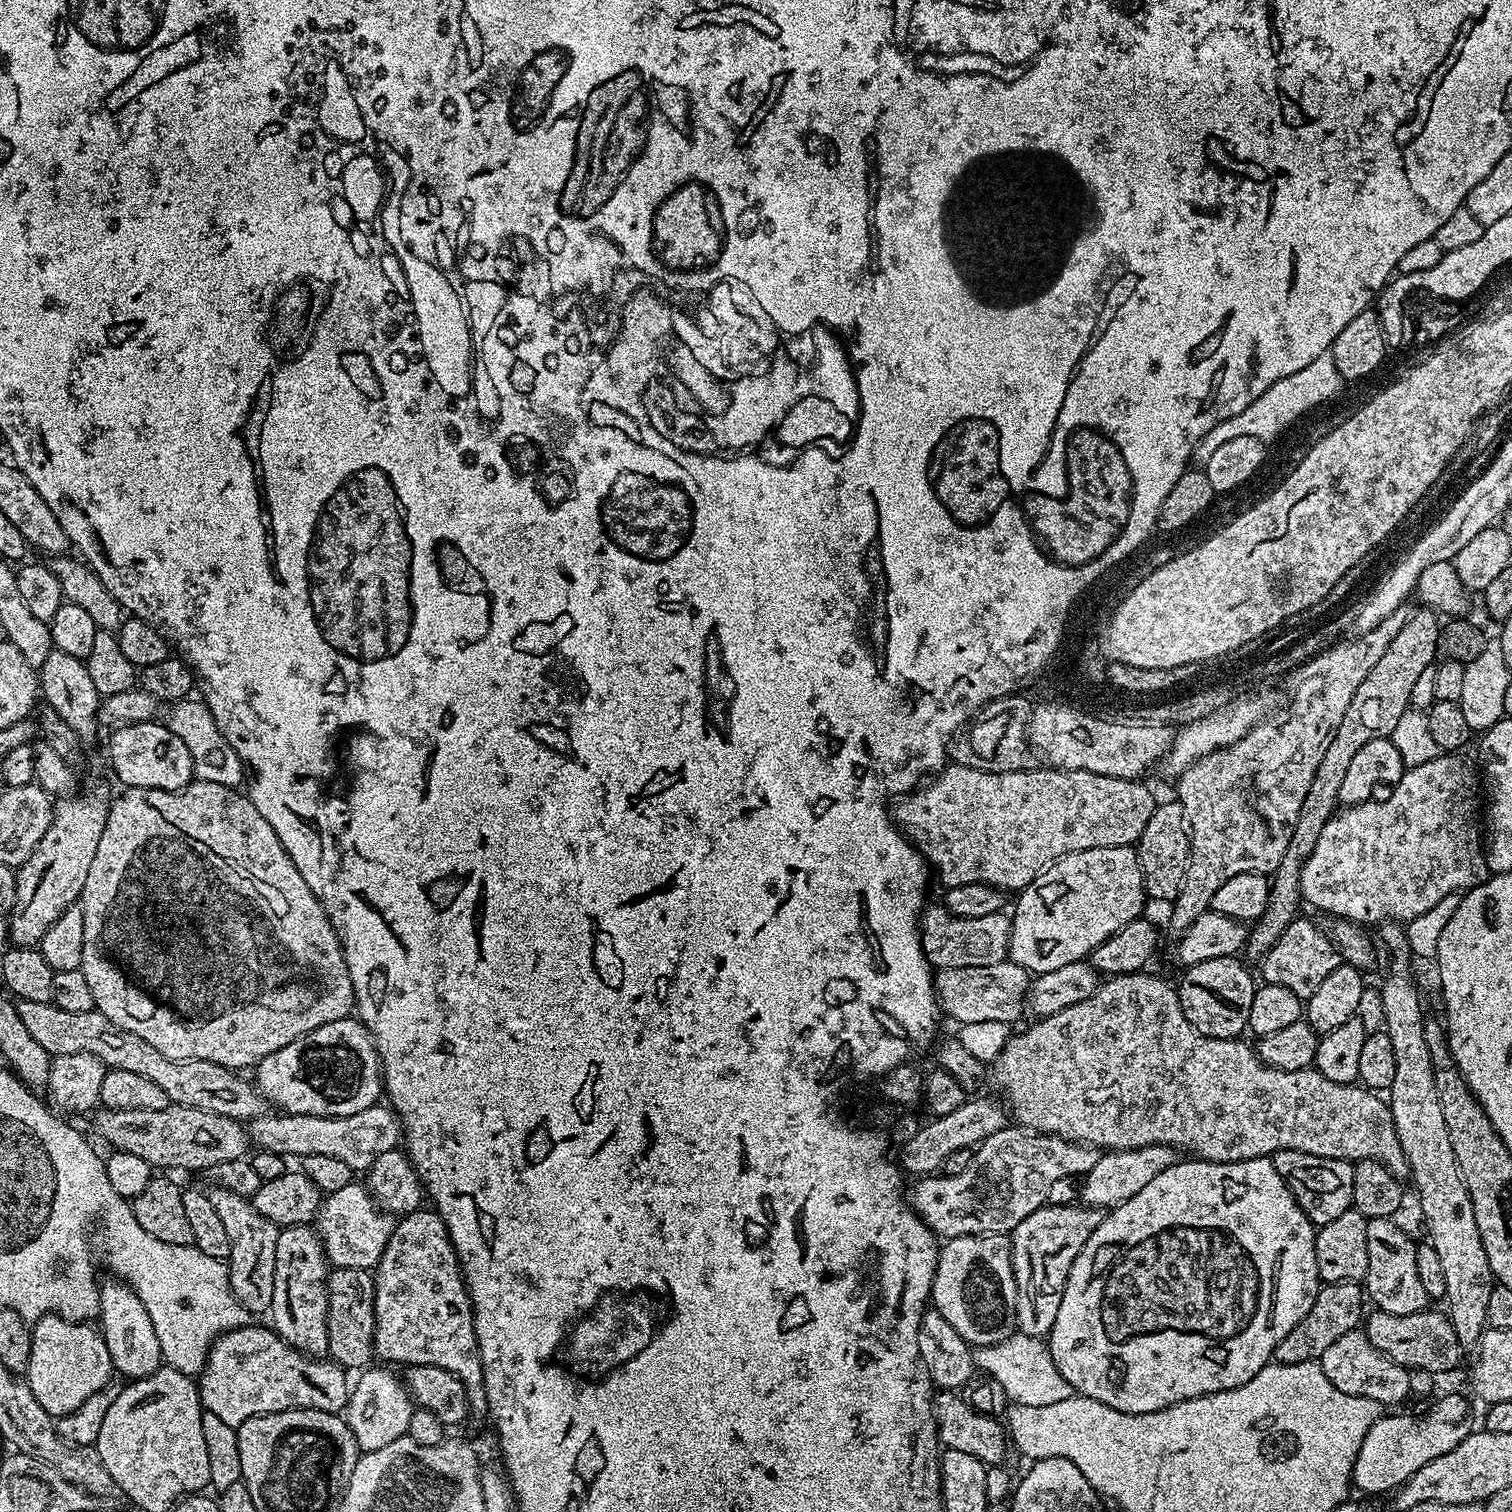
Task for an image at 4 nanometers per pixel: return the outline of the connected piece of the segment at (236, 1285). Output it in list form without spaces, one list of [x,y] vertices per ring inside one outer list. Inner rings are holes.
[[[217,1187],[208,1192],[208,1197],[220,1221],[226,1225],[226,1234],[230,1238],[230,1254],[226,1263],[234,1298],[238,1298],[249,1314],[267,1313],[274,1298],[274,1254],[278,1251],[280,1229],[270,1222],[270,1218],[262,1218],[262,1214],[254,1210],[249,1197]]]

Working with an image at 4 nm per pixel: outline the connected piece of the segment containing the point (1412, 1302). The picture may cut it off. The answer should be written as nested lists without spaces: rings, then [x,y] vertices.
[[[1374,1218],[1366,1226],[1366,1250],[1369,1263],[1362,1281],[1366,1296],[1377,1309],[1390,1314],[1414,1314],[1425,1311],[1430,1301],[1418,1274],[1417,1241],[1412,1241],[1392,1218]]]

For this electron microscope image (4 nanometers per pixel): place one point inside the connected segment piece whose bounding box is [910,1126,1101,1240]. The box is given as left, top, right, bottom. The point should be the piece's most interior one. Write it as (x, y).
(1009, 1176)

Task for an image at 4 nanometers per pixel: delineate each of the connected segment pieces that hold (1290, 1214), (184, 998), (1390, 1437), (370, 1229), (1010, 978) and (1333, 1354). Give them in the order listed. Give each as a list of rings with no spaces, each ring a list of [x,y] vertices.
[[[1269,1157],[1225,1164],[1195,1158],[1177,1159],[1143,1190],[1138,1190],[1134,1198],[1111,1209],[1098,1230],[1090,1234],[1078,1258],[1074,1258],[1074,1266],[1070,1266],[1066,1286],[1062,1290],[1058,1318],[1054,1318],[1054,1326],[1046,1337],[1054,1366],[1058,1366],[1062,1378],[1070,1382],[1073,1393],[1089,1396],[1114,1410],[1130,1414],[1157,1412],[1183,1400],[1234,1390],[1250,1382],[1250,1378],[1254,1378],[1254,1374],[1258,1374],[1258,1370],[1262,1370],[1275,1357],[1278,1342],[1282,1342],[1282,1338],[1286,1338],[1286,1334],[1290,1334],[1290,1330],[1294,1330],[1294,1326],[1310,1314],[1310,1306],[1314,1306],[1314,1298],[1318,1298],[1322,1281],[1318,1274],[1318,1262],[1314,1258],[1316,1233],[1317,1229],[1308,1220],[1302,1206],[1298,1206],[1294,1194],[1286,1186],[1282,1174],[1274,1170]]]
[[[193,779],[191,784],[187,784],[182,790],[150,790],[149,788],[124,788],[121,796],[114,799],[108,805],[108,817],[106,826],[102,830],[102,839],[98,841],[98,850],[94,853],[94,862],[90,862],[90,874],[86,874],[86,886],[82,886],[82,894],[78,901],[78,906],[82,910],[82,962],[79,970],[86,974],[86,982],[90,985],[90,990],[94,994],[96,1003],[95,1011],[100,1012],[114,1026],[122,1030],[130,1030],[130,1034],[138,1034],[145,1042],[150,1042],[158,1054],[166,1054],[166,1058],[171,1060],[205,1060],[214,1062],[218,1066],[226,1066],[233,1070],[251,1069],[260,1063],[262,1058],[274,1054],[274,1050],[282,1050],[282,1046],[290,1046],[298,1038],[310,1034],[310,1030],[318,1030],[318,1026],[326,1026],[326,1022],[338,1022],[347,1020],[353,1015],[356,999],[354,998],[354,986],[350,982],[350,970],[346,966],[346,958],[342,954],[342,946],[338,942],[338,934],[326,914],[326,910],[321,906],[320,899],[306,886],[306,878],[298,874],[298,866],[290,862],[290,854],[278,842],[278,834],[274,834],[274,829],[270,827],[270,822],[258,814],[258,806],[249,800],[243,791],[231,788],[230,786],[218,786],[218,782],[206,782],[205,780]]]
[[[1460,1394],[1440,1397],[1424,1414],[1383,1415],[1367,1431],[1358,1458],[1354,1458],[1352,1484],[1368,1494],[1393,1491],[1427,1462],[1449,1453],[1473,1430],[1470,1406]]]
[[[353,1182],[350,1186],[342,1186],[342,1190],[327,1193],[321,1199],[320,1211],[316,1213],[314,1227],[320,1233],[320,1242],[324,1245],[325,1257],[332,1268],[372,1270],[382,1258],[382,1250],[386,1250],[386,1242],[390,1242],[393,1223],[393,1217],[379,1208],[367,1187],[363,1183]]]
[[[1006,959],[994,966],[959,967],[958,969],[942,969],[934,976],[936,999],[940,1011],[945,1017],[956,1020],[957,1025],[970,1022],[1006,1022],[1015,1025],[1015,1020],[1026,1012],[1026,997],[1030,983],[1030,974],[1020,964]]]
[[[1363,1330],[1342,1334],[1342,1338],[1338,1338],[1338,1342],[1334,1342],[1334,1346],[1330,1346],[1330,1350],[1320,1356],[1318,1363],[1326,1378],[1331,1384],[1338,1386],[1342,1394],[1370,1398],[1382,1406],[1400,1404],[1410,1396],[1409,1369],[1382,1355]]]

